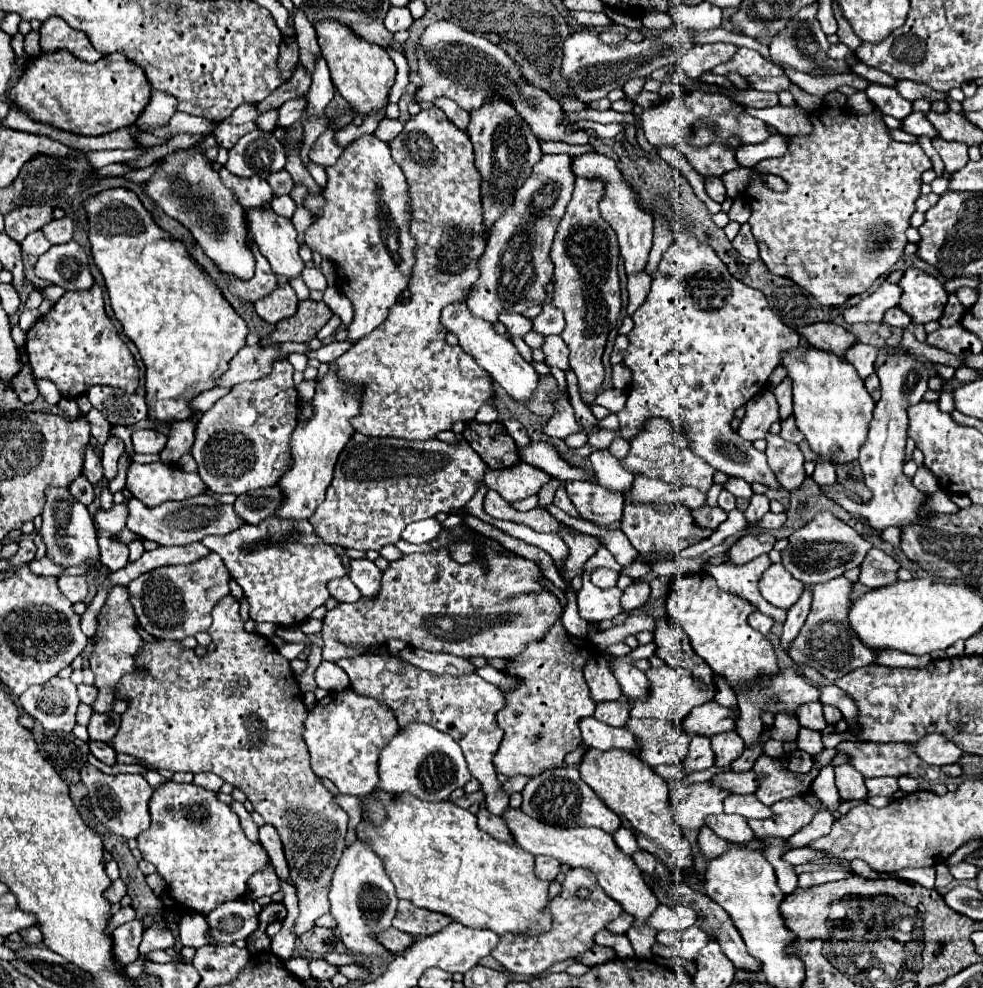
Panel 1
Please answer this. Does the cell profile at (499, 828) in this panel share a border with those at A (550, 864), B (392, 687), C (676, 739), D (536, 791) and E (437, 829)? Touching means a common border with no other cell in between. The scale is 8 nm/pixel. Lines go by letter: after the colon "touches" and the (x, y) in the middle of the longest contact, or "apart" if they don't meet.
A: apart
B: touches (492, 812)
C: apart
D: apart
E: touches (489, 833)

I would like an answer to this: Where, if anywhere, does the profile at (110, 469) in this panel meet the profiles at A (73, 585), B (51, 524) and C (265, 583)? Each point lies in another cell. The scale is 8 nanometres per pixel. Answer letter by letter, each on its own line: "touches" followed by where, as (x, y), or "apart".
A: apart
B: apart
C: apart

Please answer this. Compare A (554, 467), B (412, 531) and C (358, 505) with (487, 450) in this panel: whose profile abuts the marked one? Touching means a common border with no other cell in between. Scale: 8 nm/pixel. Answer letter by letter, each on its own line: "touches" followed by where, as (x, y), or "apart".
A: touches (518, 454)
B: apart
C: touches (476, 452)

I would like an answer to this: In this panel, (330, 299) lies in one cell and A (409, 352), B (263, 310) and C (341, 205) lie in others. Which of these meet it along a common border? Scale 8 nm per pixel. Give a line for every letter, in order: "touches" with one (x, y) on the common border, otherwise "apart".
A: apart
B: apart
C: touches (349, 300)

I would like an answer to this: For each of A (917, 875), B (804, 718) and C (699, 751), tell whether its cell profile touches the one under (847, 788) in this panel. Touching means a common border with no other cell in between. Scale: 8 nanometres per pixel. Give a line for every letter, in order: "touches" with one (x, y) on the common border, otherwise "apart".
A: apart
B: apart
C: apart

